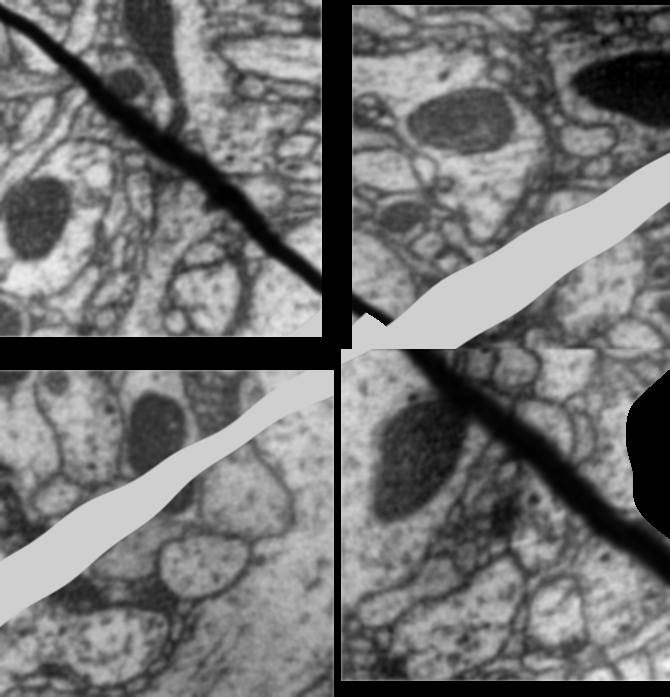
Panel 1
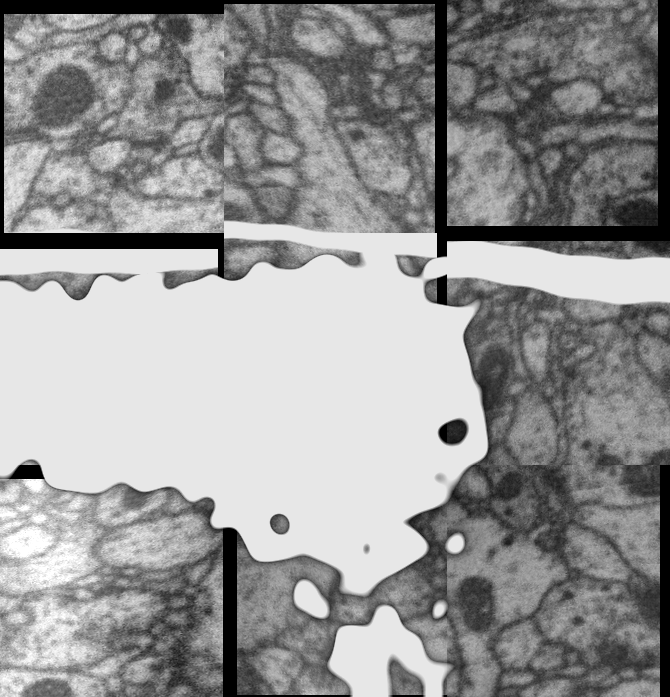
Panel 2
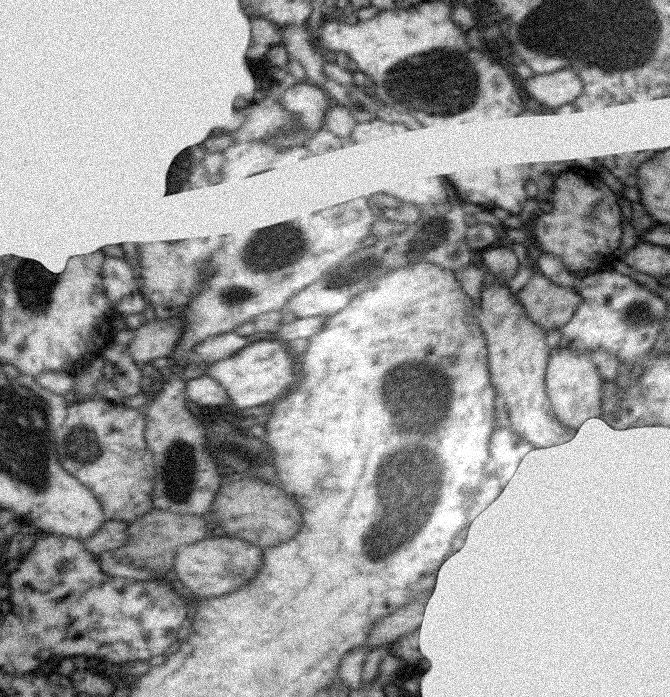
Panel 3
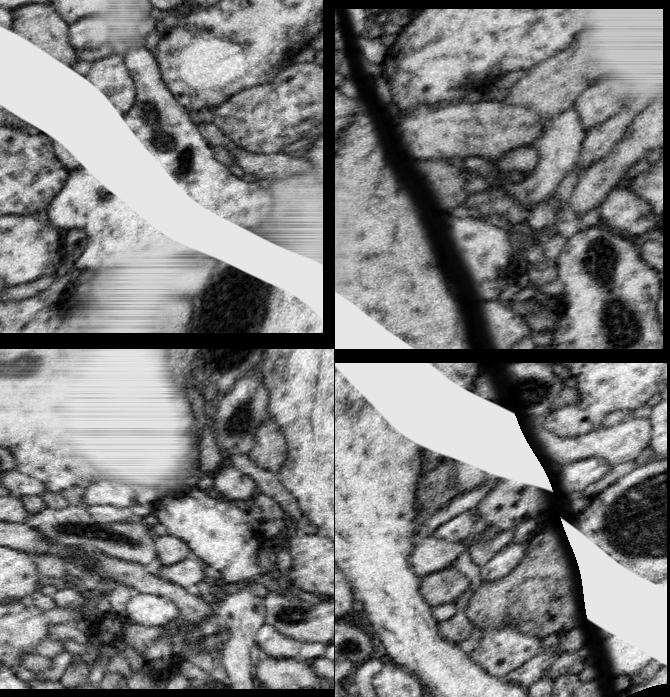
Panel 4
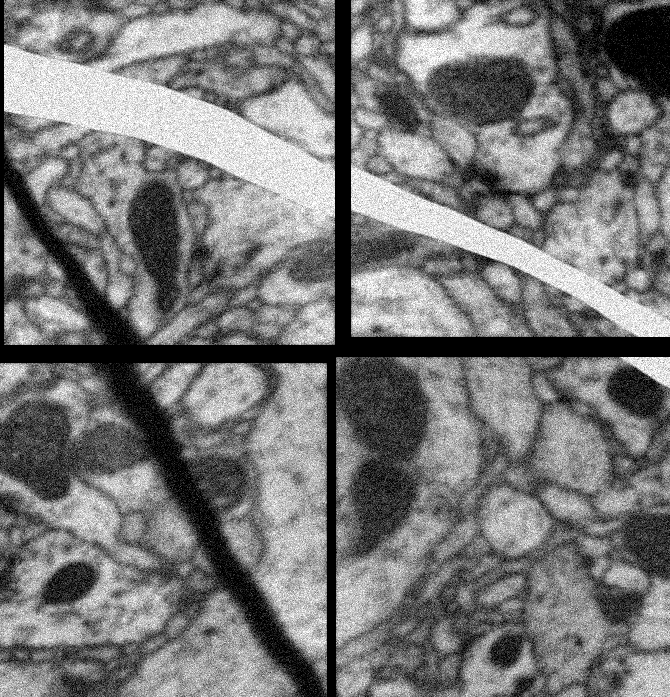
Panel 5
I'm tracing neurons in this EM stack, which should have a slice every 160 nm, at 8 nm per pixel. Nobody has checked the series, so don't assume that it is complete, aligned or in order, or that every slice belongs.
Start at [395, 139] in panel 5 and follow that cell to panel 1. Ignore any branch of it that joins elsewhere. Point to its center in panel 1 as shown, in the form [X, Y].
[384, 168]

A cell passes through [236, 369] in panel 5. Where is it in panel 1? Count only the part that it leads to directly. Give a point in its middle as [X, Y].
[213, 299]

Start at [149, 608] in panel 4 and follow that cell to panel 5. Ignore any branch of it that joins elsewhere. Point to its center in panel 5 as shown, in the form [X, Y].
[629, 112]

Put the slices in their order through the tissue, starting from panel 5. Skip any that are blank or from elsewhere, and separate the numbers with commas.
5, 3, 1, 2, 4

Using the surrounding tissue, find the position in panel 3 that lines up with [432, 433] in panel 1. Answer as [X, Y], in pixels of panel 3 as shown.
[410, 470]

